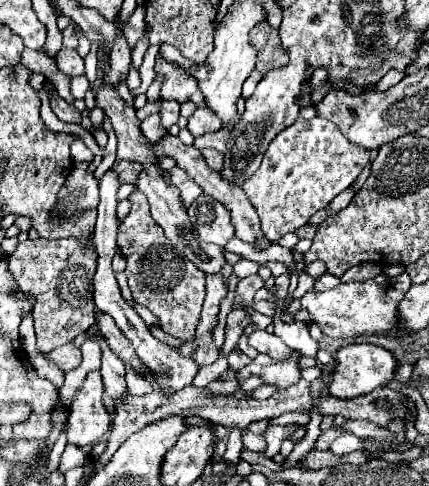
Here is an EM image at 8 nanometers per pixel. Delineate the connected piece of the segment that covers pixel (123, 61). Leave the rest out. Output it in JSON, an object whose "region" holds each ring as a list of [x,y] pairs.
{"region":[[[119,30],[119,38],[117,38],[115,44],[113,44],[109,62],[111,62],[109,82],[111,82],[111,84],[117,84],[119,80],[125,80],[125,78],[127,78],[129,64],[131,64],[131,48],[127,46],[127,40],[125,40],[125,36],[121,34],[121,30]]]}

